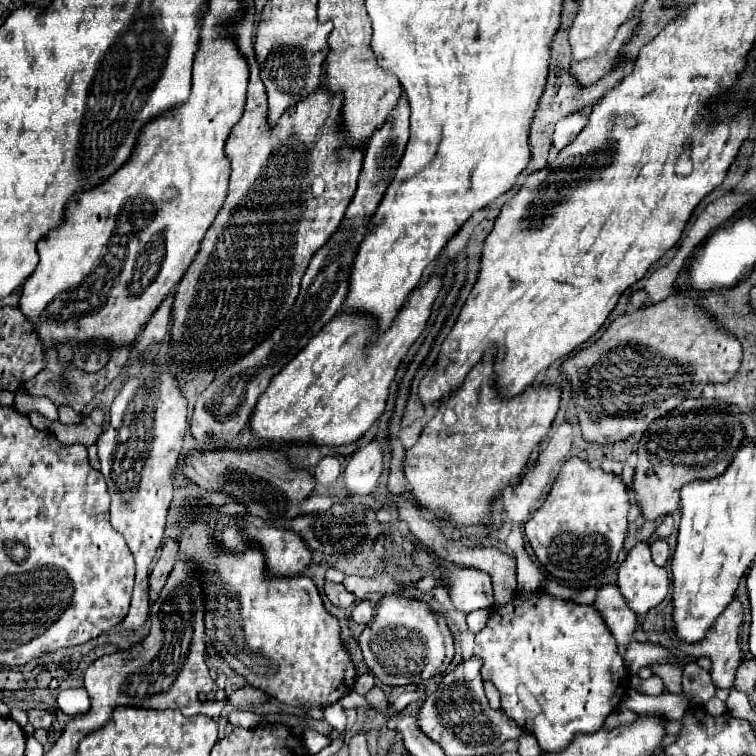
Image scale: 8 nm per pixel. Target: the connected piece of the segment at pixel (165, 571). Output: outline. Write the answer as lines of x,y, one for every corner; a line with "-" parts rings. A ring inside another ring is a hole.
168,541
166,547
162,549
162,555
160,555
152,575
150,575
150,589
152,591
160,593
160,589
164,587
174,563
176,563
176,559
178,559
178,543
176,541

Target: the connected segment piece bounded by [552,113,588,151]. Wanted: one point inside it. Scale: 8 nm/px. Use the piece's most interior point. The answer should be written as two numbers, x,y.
566,129

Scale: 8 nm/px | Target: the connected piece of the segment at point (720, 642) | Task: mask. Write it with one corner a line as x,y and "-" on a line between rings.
734,599
726,611
714,621
714,627
708,631
706,639
694,645
686,645
682,641
674,643
676,651
694,655
694,657
710,657
712,659
712,681
716,687
728,689
734,683
734,675
740,663
740,645
738,645
738,629
742,625
742,605

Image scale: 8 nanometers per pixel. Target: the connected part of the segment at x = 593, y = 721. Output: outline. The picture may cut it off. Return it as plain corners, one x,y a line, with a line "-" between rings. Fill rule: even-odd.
540,591
528,595
526,599
522,599
520,595
516,595
506,607
494,607
492,609
492,615
490,615
490,621
488,625
476,635
476,647
474,647
474,655
482,657
484,659
484,665
482,665
482,677
486,681
492,681
500,695
502,695
502,711
506,711
508,717
512,717
520,727
528,729
530,733
536,735
540,747
548,753
548,751
562,751
576,733
594,733
598,731
606,717
622,703
624,695
628,693
628,687
630,687
630,675
624,667
624,661
622,657
618,655
616,651
616,639
610,635
610,631
606,629
606,623
604,619
598,615
598,611
592,607
592,605
576,605
572,601
564,601
564,599
554,599
554,597
548,597

